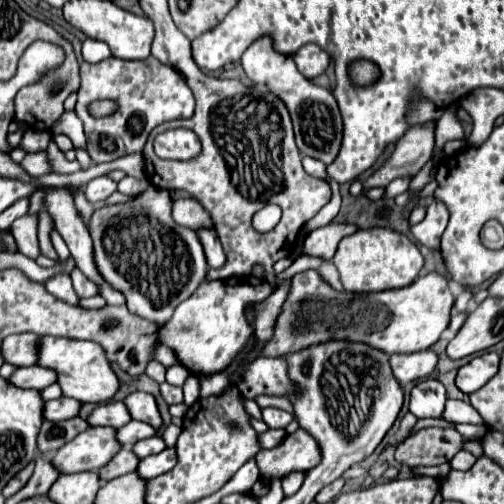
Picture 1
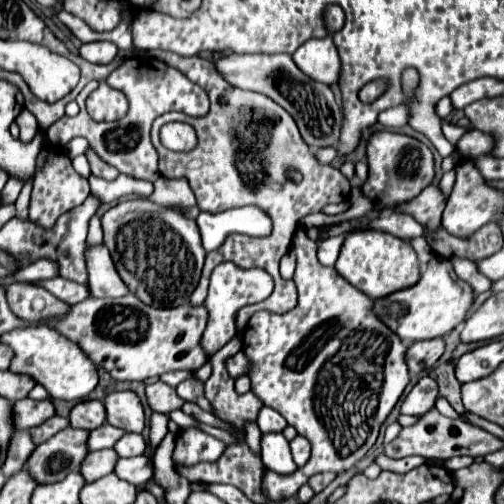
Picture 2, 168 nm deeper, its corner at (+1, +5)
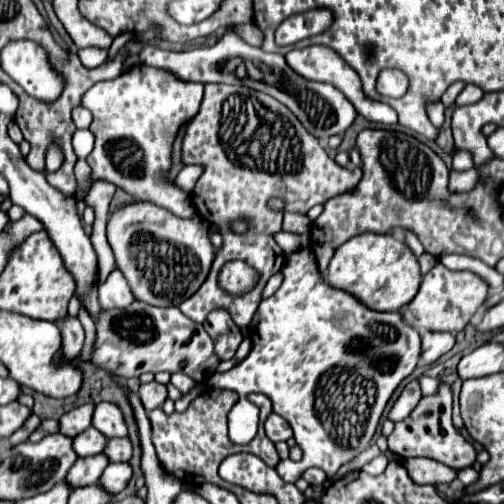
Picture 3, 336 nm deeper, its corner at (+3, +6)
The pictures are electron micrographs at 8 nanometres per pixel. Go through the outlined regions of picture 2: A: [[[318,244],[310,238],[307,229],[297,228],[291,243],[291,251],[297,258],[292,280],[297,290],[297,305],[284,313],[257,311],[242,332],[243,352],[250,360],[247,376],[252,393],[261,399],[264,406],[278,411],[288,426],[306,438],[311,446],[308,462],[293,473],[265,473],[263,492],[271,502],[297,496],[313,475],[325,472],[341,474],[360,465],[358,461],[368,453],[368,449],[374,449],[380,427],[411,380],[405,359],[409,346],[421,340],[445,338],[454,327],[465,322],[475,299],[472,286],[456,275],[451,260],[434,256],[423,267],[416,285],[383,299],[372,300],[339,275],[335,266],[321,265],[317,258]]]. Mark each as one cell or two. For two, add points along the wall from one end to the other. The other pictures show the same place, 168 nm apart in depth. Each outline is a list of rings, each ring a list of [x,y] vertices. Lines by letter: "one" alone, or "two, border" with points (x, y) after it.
A: two, border (374, 300), (373, 309), (377, 316), (403, 342), (409, 345)

